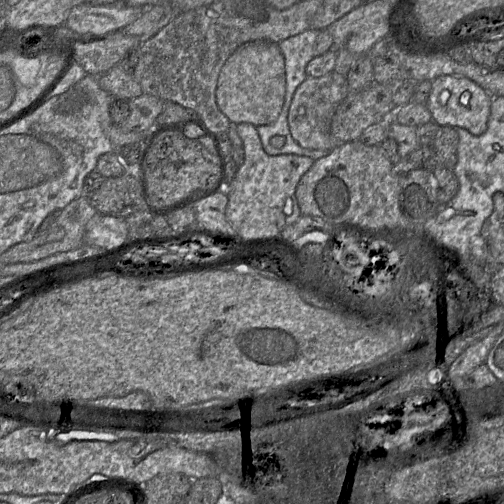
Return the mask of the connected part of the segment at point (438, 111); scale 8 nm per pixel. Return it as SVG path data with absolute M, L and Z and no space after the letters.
M442 75L432 81L426 107L439 126L463 128L479 136L487 129L493 97L474 81L463 76Z

